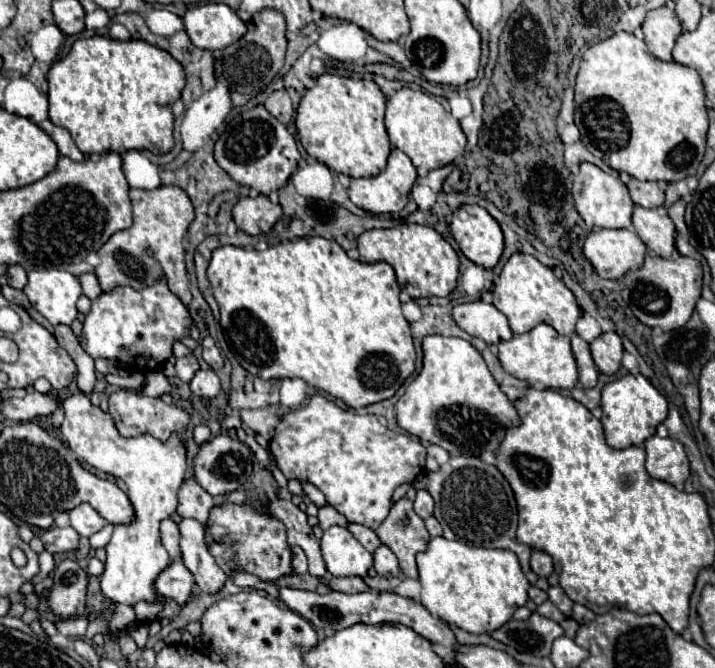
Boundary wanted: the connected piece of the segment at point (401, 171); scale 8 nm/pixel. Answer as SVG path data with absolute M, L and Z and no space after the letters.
M392 149L390 157L388 157L388 167L376 177L352 179L352 185L348 187L348 195L350 195L350 201L354 205L358 205L358 207L362 207L374 215L394 213L394 211L402 211L406 207L414 181L416 181L416 167L412 165L410 157L406 153L402 153L400 149Z

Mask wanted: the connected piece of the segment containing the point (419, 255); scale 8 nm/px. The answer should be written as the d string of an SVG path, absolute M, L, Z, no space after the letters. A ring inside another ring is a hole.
M404 223L402 227L394 229L372 229L358 237L358 251L362 263L386 261L394 267L398 285L406 291L412 299L420 297L446 297L454 291L458 279L458 255L444 241L444 237L426 225Z

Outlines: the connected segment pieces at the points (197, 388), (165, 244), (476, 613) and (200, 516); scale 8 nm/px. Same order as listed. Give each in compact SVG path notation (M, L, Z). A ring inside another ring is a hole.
M200 369L200 371L196 371L194 379L190 381L190 389L192 389L192 393L196 397L212 399L212 397L216 397L220 393L220 379L212 369L208 369L208 371Z
M168 185L152 191L130 189L130 201L134 213L132 227L114 233L98 251L100 265L94 271L98 275L102 291L108 291L118 285L144 289L152 285L160 275L166 275L170 291L178 295L184 305L188 305L192 295L190 295L188 273L184 265L184 235L188 225L194 219L194 207L188 195L180 187ZM146 247L154 251L154 257L146 253Z
M432 537L426 545L426 551L416 555L418 563L418 581L422 585L420 603L436 617L446 623L454 623L468 633L492 633L504 623L512 619L512 613L528 601L528 587L520 563L512 551L504 549L486 549L486 547L470 547L458 541L448 541L444 537Z
M194 479L184 481L184 485L178 491L178 515L192 517L200 521L204 527L208 523L208 513L214 505L214 499Z

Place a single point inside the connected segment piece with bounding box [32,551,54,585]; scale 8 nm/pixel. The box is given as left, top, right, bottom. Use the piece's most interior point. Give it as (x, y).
(46, 562)

